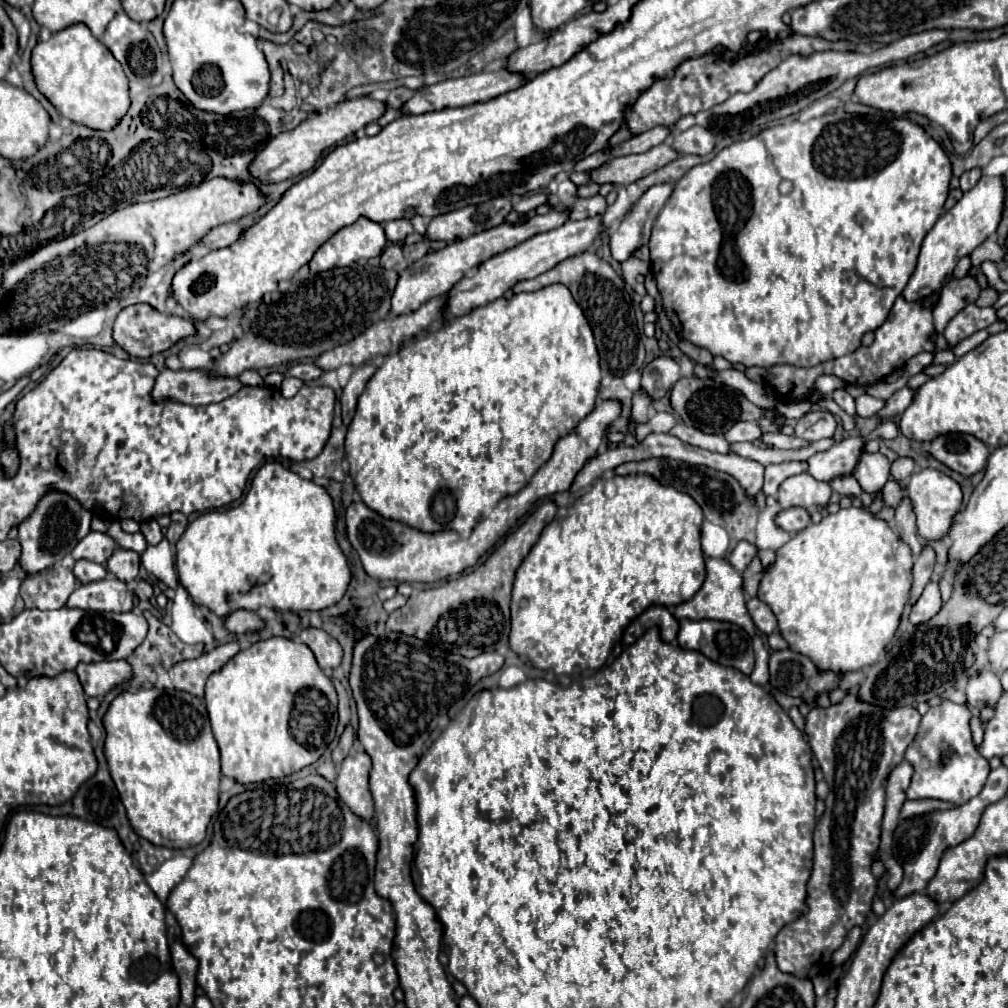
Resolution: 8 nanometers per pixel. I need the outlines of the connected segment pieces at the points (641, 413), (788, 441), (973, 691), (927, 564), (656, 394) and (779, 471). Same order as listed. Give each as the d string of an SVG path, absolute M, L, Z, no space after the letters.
M642 390L634 392L634 398L632 398L632 408L630 408L630 420L636 424L644 424L648 422L648 412L650 412L650 400L648 396L644 396Z
M780 430L762 432L760 442L764 442L764 444L770 446L770 448L802 448L802 446L808 446L806 440L802 440L802 438L798 438L798 436L786 436L786 434L782 434Z
M980 670L968 676L966 680L966 696L968 704L976 708L984 706L996 706L996 700L1002 696L1002 686L1000 680L994 672L990 670Z
M924 546L914 560L914 584L912 584L912 596L910 596L912 604L920 598L924 586L930 582L934 562L936 562L936 552L932 550L932 546Z
M660 356L660 358L652 360L642 370L642 384L640 384L640 388L652 400L660 400L676 384L678 378L680 378L680 368L678 368L676 360L666 358L666 356Z
M782 462L782 464L770 464L766 468L766 476L764 476L764 494L766 496L772 496L778 492L778 486L788 478L788 476L794 476L794 474L802 474L808 470L808 464L806 462Z

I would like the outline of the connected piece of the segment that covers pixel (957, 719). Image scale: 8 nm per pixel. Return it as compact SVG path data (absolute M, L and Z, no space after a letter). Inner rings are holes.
M944 700L932 706L920 720L918 732L906 750L906 760L914 768L908 798L938 798L952 804L966 804L984 786L990 766L988 760L978 754L970 732L970 710L964 704Z

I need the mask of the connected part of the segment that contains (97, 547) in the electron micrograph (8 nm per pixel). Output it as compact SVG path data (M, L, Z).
M90 532L90 534L84 536L84 538L78 542L78 546L72 550L72 556L74 556L74 560L86 558L86 560L104 564L104 562L112 556L114 550L116 550L116 546L114 546L112 536L102 534L102 532Z

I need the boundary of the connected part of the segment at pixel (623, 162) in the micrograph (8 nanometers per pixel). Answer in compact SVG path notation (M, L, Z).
M658 144L658 146L654 146L642 154L610 158L606 164L592 170L590 176L598 184L614 182L618 186L626 186L626 184L640 180L642 176L652 174L654 170L666 166L668 162L672 162L676 158L678 158L676 150L672 150L668 144Z

